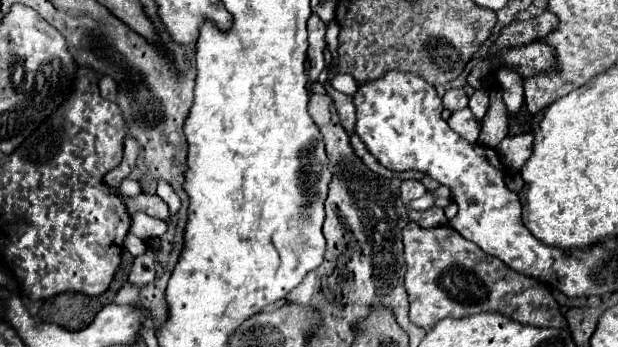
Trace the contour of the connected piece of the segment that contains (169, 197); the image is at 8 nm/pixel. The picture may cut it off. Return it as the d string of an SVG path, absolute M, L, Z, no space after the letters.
M156 180L156 194L170 206L170 214L174 216L178 210L180 210L180 198L178 198L178 194L174 192L174 188L168 184L168 182L164 182L164 180Z

